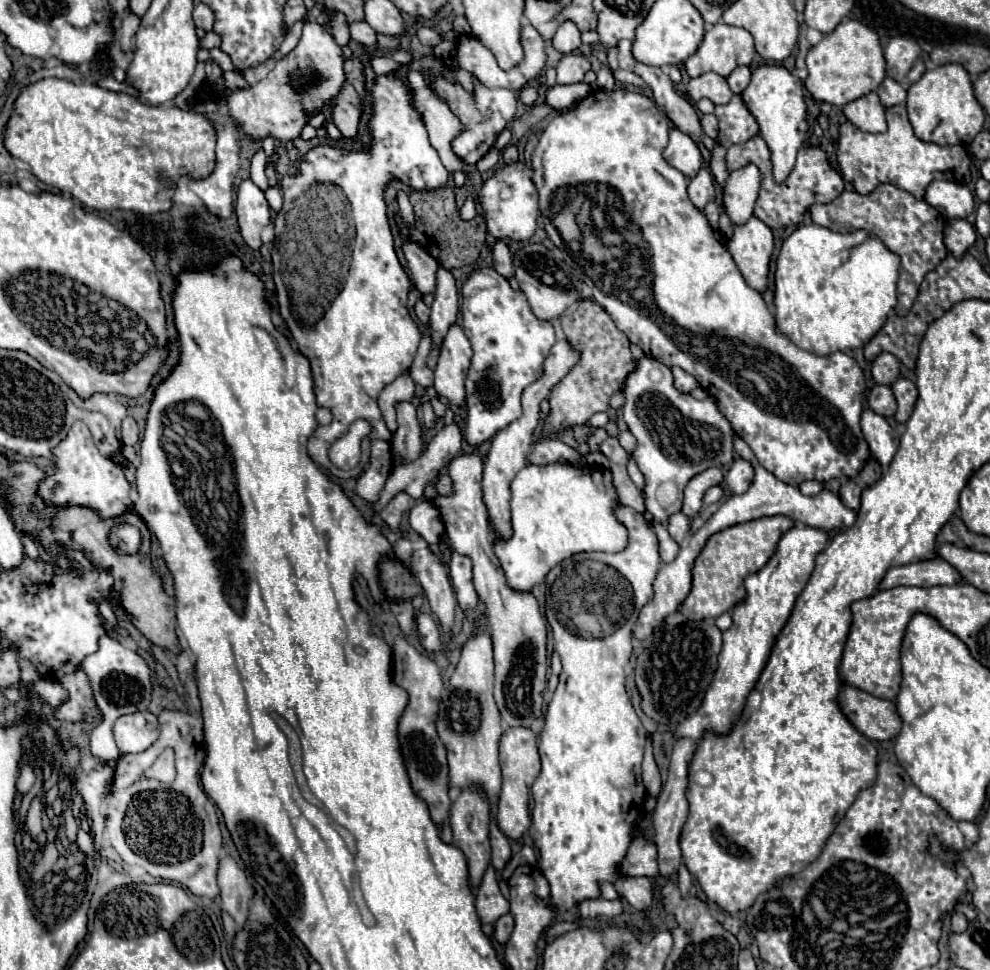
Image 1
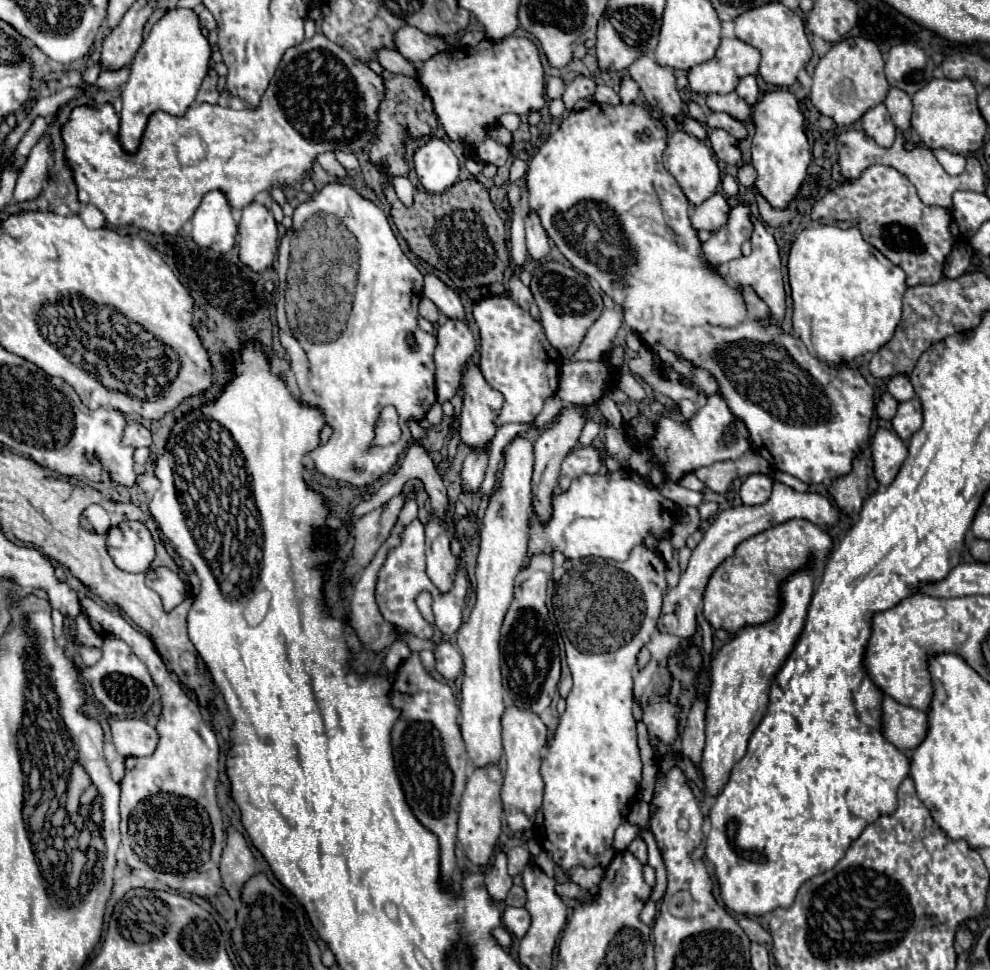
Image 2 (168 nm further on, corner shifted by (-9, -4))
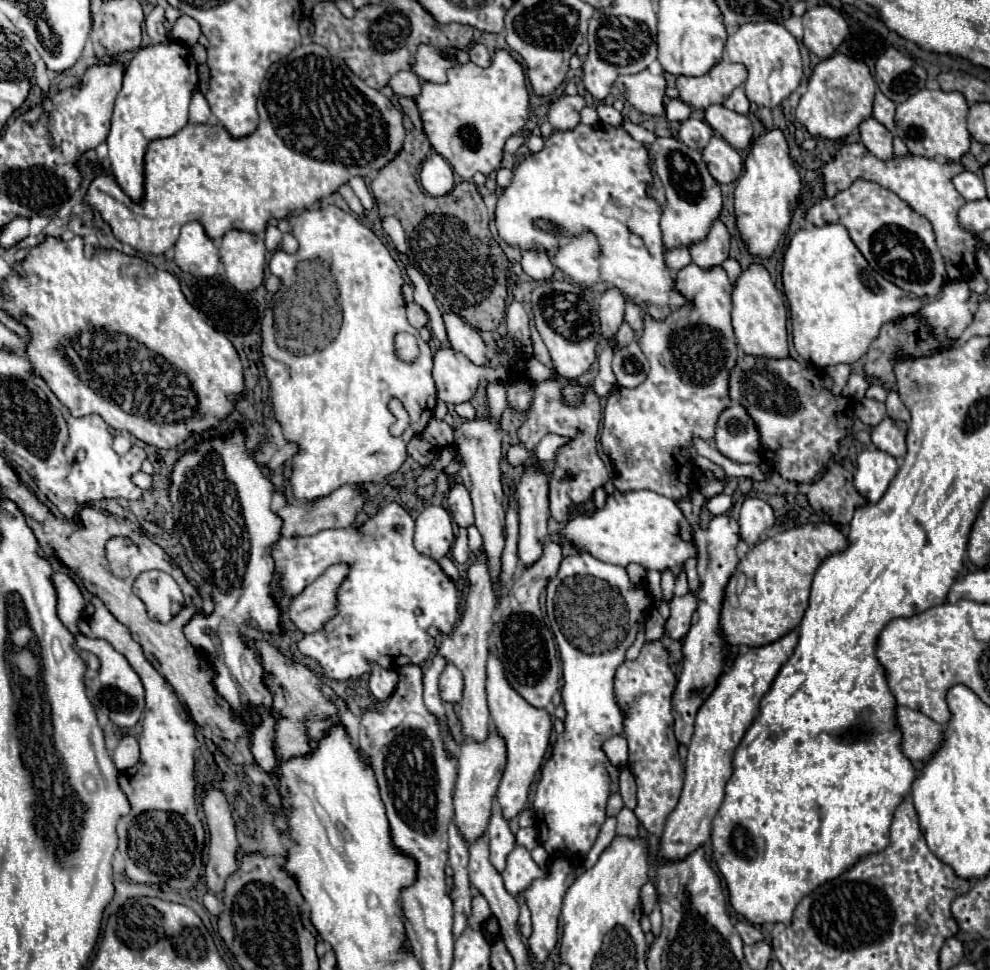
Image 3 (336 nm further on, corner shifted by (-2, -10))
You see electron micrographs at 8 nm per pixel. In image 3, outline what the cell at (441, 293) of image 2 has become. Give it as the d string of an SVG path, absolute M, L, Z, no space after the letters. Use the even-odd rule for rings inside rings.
M445 312L443 314L443 324L445 324L445 330L447 330L447 338L449 338L449 344L463 352L473 364L487 364L485 360L485 344L479 336L477 330L473 330L463 318L459 318L457 314L451 314L451 312Z

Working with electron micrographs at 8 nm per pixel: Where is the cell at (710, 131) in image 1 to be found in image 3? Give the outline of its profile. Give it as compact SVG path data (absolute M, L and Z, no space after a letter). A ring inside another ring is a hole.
M715 134L711 142L703 148L703 160L709 166L711 176L721 184L737 180L743 168L739 152L719 134Z

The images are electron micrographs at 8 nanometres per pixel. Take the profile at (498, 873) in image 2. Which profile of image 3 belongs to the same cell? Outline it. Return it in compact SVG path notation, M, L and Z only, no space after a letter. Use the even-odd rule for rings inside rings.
M495 812L491 816L487 834L489 834L489 860L491 860L493 868L497 868L497 872L501 872L505 868L507 854L515 848L515 836L511 834L509 822L501 816L501 812Z

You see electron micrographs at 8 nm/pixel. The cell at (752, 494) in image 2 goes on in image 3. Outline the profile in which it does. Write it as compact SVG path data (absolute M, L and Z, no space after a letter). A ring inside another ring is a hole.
M749 496L745 498L741 506L741 516L739 516L739 534L745 544L755 544L759 536L775 526L775 514L773 508L759 496Z

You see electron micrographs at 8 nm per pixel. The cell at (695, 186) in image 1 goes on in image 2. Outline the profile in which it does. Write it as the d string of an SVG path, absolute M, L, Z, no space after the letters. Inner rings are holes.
M722 192L712 194L708 202L702 202L696 206L696 210L690 212L690 222L694 230L708 230L708 232L718 232L726 222L728 222L728 200L722 196Z

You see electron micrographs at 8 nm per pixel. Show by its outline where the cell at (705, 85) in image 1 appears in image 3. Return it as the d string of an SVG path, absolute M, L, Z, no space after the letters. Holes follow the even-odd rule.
M713 104L705 110L705 120L709 122L709 126L719 132L733 148L743 150L749 146L751 138L753 138L753 124L747 116L737 114L737 112L729 112L729 108L725 108L723 104Z

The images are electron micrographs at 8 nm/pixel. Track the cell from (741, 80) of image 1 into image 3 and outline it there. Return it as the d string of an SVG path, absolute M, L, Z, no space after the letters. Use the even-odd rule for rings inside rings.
M743 86L735 88L735 90L731 92L731 96L723 102L723 106L729 108L729 110L735 110L735 112L739 112L739 114L749 114L749 100L747 100L747 96L745 96L745 88L743 88Z

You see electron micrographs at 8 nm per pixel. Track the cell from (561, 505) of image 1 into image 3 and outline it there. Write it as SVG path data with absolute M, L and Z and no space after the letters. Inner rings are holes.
M615 490L607 496L603 508L593 508L593 512L587 512L585 504L571 504L569 518L559 532L559 540L561 544L589 552L607 564L627 566L637 562L647 570L663 572L665 568L671 568L673 574L679 574L685 560L697 554L691 528L677 504L671 498L651 490Z

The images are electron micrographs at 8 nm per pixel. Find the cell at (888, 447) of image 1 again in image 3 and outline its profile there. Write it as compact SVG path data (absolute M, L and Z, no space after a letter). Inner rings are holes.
M867 448L857 458L857 472L855 472L855 488L861 496L869 502L877 502L893 476L897 474L897 460L877 448Z

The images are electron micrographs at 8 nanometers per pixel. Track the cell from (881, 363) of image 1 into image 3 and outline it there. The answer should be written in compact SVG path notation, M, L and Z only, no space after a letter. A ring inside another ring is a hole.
M889 392L885 404L887 404L887 416L889 416L889 418L909 422L909 418L911 418L911 416L909 416L909 410L907 410L907 406L901 402L901 398L899 398L897 392Z

